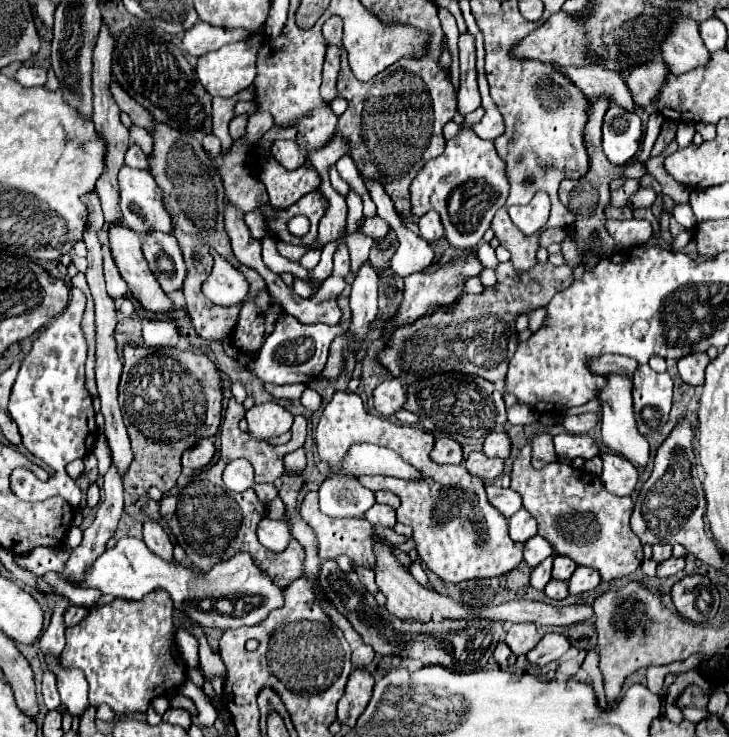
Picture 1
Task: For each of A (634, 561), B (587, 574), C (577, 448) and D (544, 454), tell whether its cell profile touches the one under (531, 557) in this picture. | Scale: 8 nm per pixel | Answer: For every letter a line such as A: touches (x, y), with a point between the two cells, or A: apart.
A: touches (549, 541)
B: apart
C: apart
D: apart

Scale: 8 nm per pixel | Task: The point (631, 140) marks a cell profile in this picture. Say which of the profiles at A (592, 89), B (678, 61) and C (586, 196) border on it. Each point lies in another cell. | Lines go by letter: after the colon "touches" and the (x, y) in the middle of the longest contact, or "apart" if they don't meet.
A: touches (623, 107)
B: apart
C: touches (602, 143)

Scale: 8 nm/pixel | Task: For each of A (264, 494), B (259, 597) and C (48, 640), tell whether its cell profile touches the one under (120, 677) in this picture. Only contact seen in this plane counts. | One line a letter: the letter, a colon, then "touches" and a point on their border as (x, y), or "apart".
A: apart
B: touches (149, 594)
C: touches (64, 642)

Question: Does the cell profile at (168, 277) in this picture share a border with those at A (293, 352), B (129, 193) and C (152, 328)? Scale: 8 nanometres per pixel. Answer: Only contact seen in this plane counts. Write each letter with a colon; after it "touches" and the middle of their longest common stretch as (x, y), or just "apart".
A: apart
B: touches (156, 230)
C: apart

